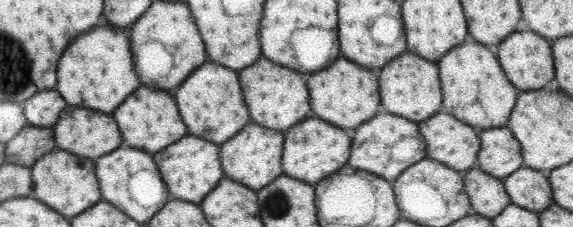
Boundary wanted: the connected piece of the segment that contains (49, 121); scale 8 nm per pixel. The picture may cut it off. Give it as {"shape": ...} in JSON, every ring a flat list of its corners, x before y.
{"shape":[[55,90,36,92,21,103,26,124,35,128,53,127,66,105]]}

